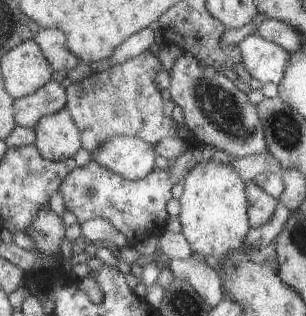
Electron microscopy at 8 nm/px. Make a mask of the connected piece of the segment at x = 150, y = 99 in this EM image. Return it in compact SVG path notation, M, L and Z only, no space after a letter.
M145 50L137 56L128 59L126 62L122 62L122 64L112 65L106 71L93 73L83 81L74 82L68 86L66 89L66 108L75 119L79 131L82 133L84 150L87 150L89 153L94 152L98 148L102 148L102 144L108 143L108 140L111 140L114 136L140 138L140 140L148 141L148 144L153 145L156 142L160 142L160 140L164 140L164 138L180 138L180 140L184 140L188 145L190 151L201 155L205 144L199 142L190 130L190 127L185 124L178 126L178 123L174 122L173 118L166 118L164 116L162 94L160 94L160 90L158 90L155 82L156 76L158 76L158 70L162 70L160 60L150 50Z

